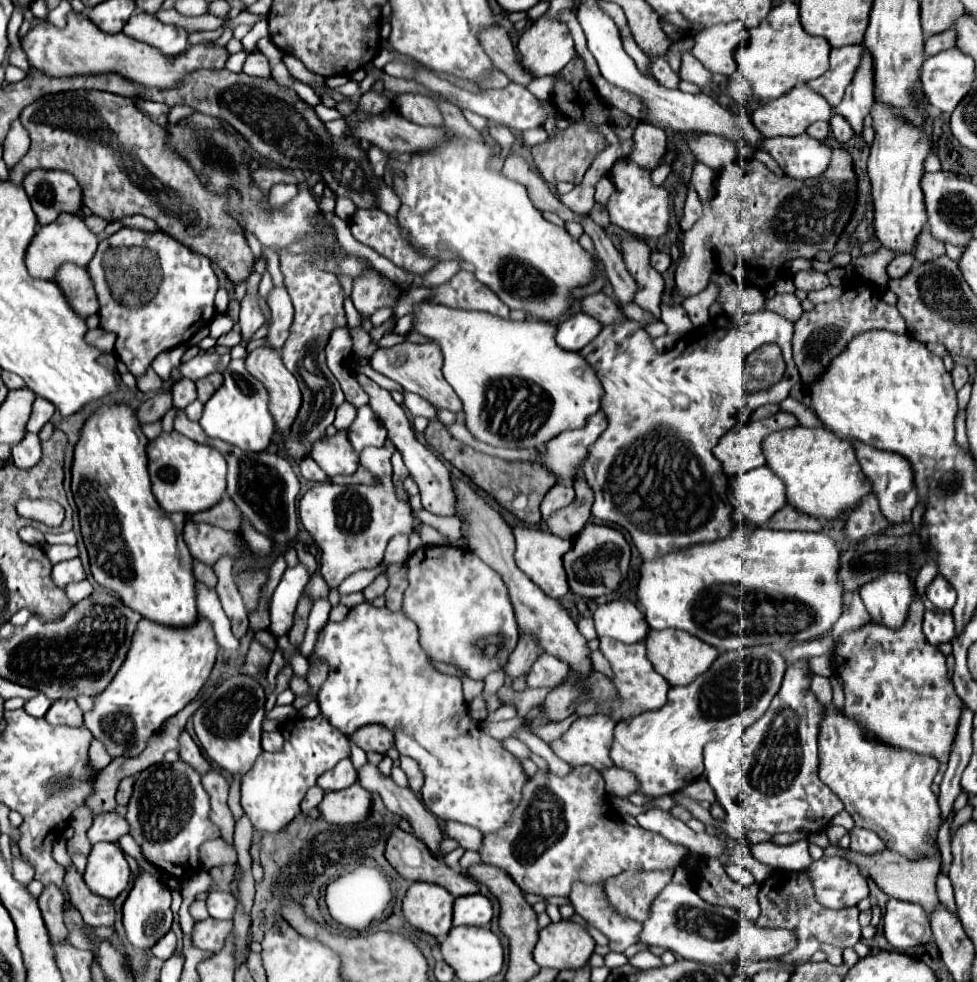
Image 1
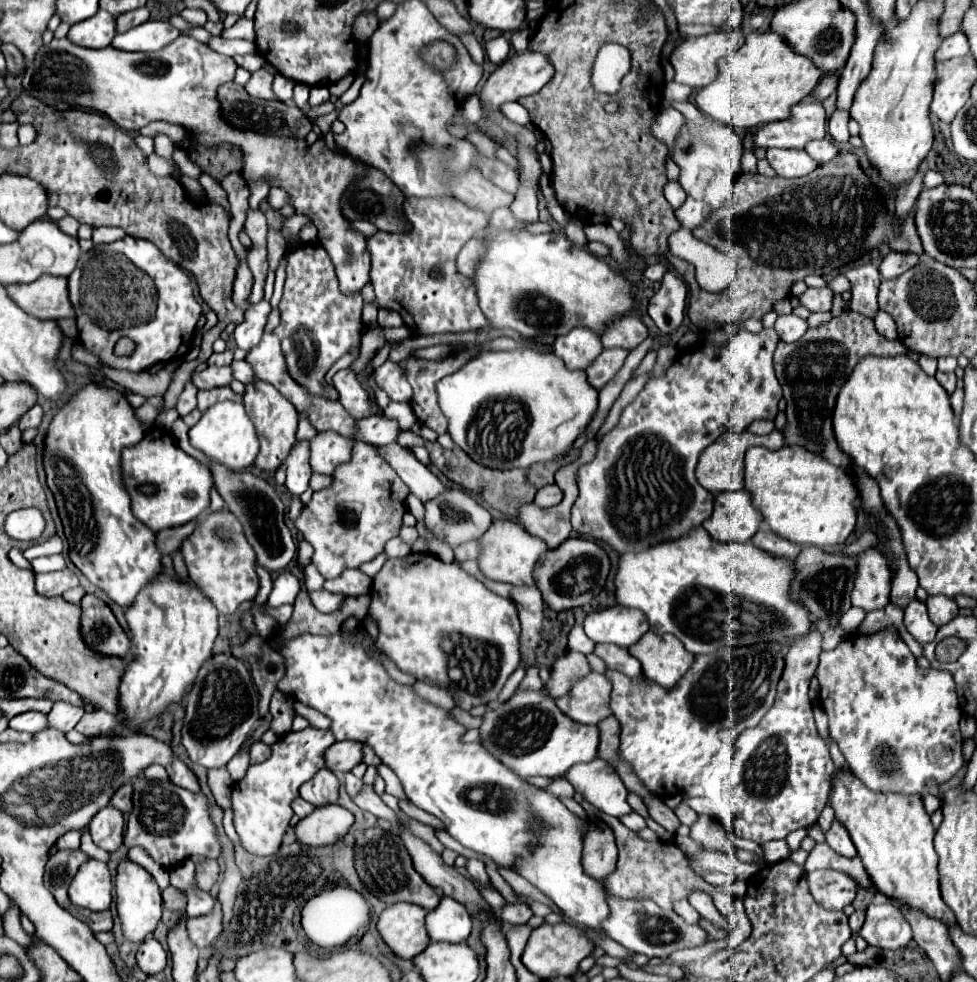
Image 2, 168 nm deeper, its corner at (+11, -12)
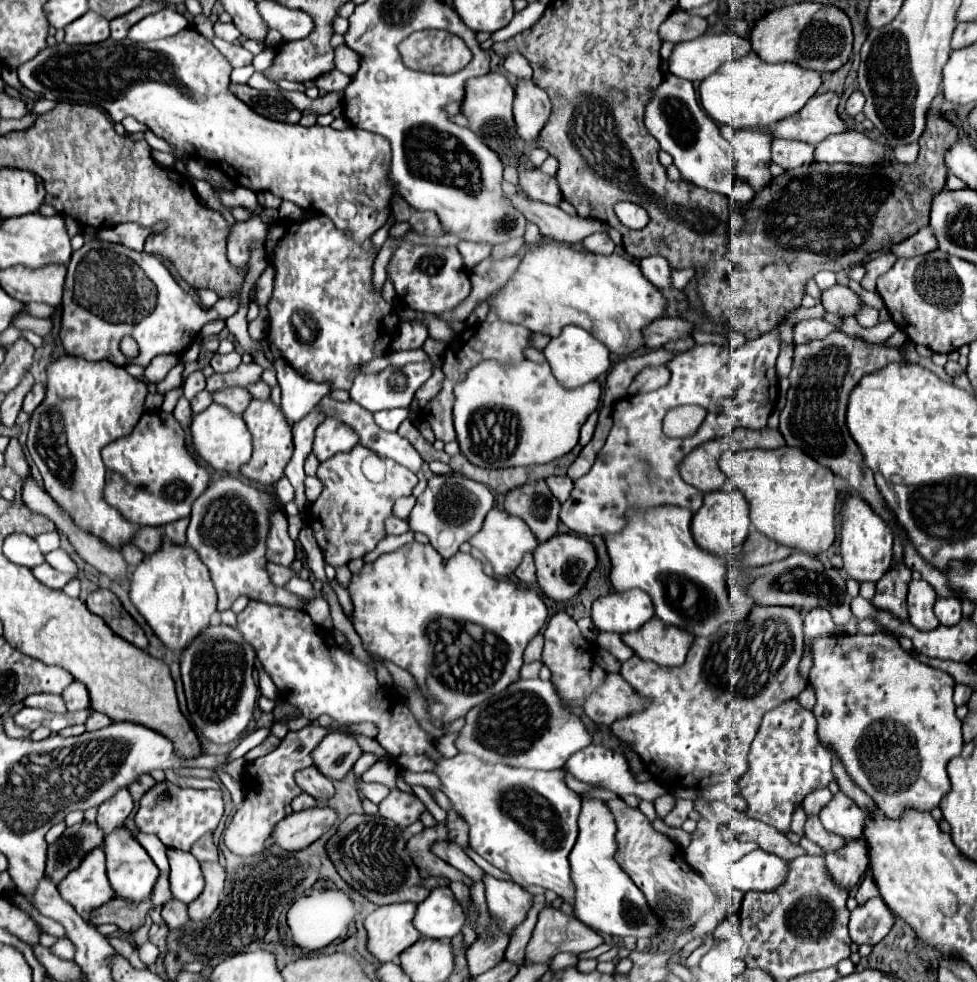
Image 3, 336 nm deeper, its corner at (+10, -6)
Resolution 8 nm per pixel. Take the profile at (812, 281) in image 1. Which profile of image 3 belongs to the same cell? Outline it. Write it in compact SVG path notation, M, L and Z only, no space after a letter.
M831 286L827 290L821 292L821 306L827 310L827 312L833 312L837 316L847 316L847 314L853 314L859 306L859 298L847 288L847 286Z

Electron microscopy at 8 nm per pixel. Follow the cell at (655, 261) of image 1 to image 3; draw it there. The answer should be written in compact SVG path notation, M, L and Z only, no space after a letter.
M649 256L641 260L639 268L659 290L669 288L669 262L665 262L663 256Z

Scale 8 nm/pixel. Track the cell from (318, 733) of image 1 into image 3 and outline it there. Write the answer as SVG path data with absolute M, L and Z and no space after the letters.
M313 722L299 732L287 732L287 736L273 752L247 764L247 796L223 834L223 842L233 854L253 856L265 850L265 842L273 834L273 828L287 816L285 806L289 806L291 800L301 794L301 788L293 778L295 772L313 764L311 752L327 734L327 728L321 728L317 722Z

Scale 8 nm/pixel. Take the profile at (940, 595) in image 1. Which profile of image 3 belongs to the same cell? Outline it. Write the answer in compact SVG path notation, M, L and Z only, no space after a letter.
M937 598L933 610L937 620L945 626L953 626L961 620L961 600L957 598Z

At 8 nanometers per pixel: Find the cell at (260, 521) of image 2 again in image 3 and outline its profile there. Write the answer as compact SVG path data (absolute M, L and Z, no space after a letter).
M273 510L269 516L269 536L267 536L267 560L283 566L291 566L295 558L295 542L287 532L287 518L283 512Z

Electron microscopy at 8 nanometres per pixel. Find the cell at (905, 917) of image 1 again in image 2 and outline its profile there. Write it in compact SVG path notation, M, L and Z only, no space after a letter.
M876 900L866 910L866 920L858 930L870 946L884 950L902 950L912 940L912 930L898 906L888 900Z

